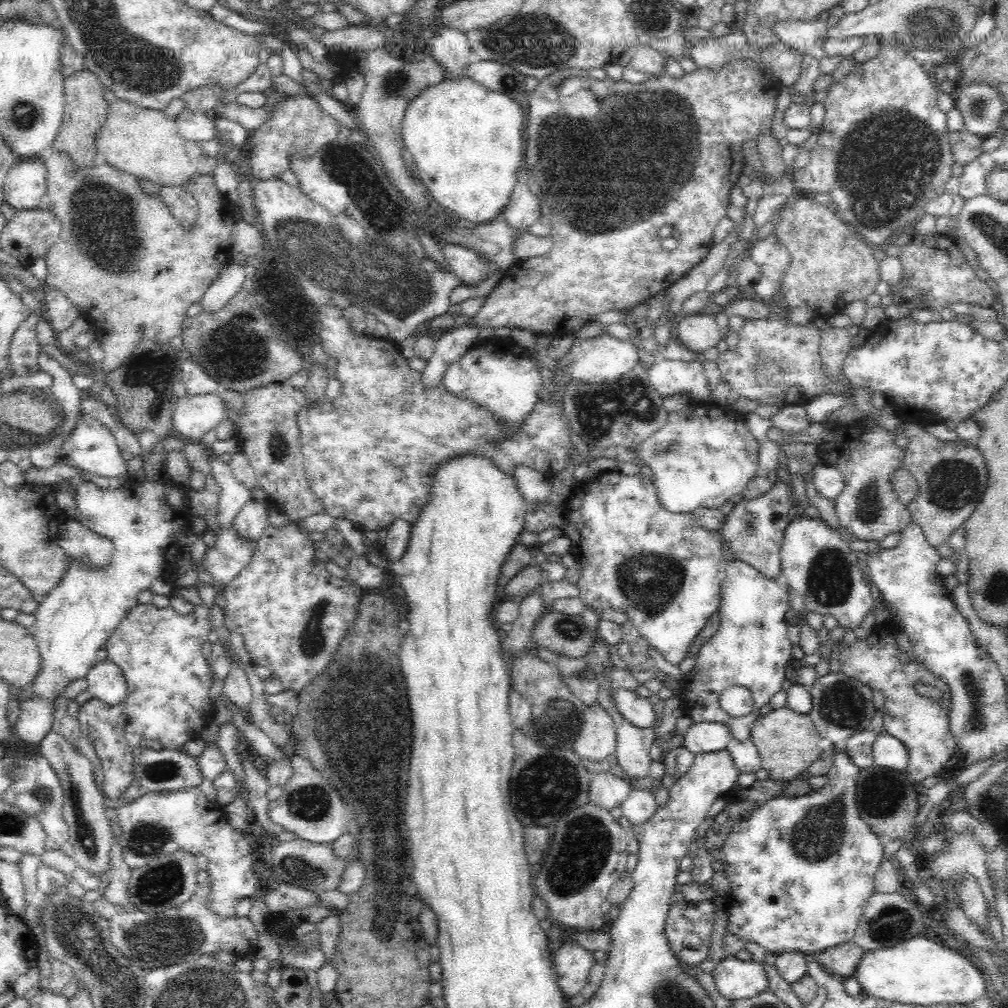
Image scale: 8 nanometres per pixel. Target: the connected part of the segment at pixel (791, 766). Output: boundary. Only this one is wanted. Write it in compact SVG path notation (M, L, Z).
M787 706L774 709L756 720L752 726L752 741L758 749L762 769L767 770L774 780L794 780L804 777L807 768L820 758L833 743L815 730L810 715L798 714Z

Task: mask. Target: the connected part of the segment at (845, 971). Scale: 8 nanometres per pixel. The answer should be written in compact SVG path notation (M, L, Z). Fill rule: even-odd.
M852 941L826 948L817 954L817 959L819 960L818 964L826 972L844 978L855 974L855 970L865 954L866 951Z

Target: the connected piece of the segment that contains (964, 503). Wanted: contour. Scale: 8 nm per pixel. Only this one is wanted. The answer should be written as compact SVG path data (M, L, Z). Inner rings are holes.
M902 422L902 436L907 438L907 444L902 448L902 467L910 471L918 485L914 500L906 505L910 522L923 530L928 544L934 548L941 547L941 544L948 543L952 534L963 526L981 501L989 479L985 458L976 446L965 447L952 441L941 441L930 435L922 424Z

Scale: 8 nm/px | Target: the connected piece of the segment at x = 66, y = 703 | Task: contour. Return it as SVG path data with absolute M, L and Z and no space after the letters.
M60 695L55 702L53 730L60 734L66 741L74 745L82 755L86 755L92 763L92 776L98 789L103 788L103 772L100 759L95 753L94 746L82 735L77 719L79 704L74 700Z

